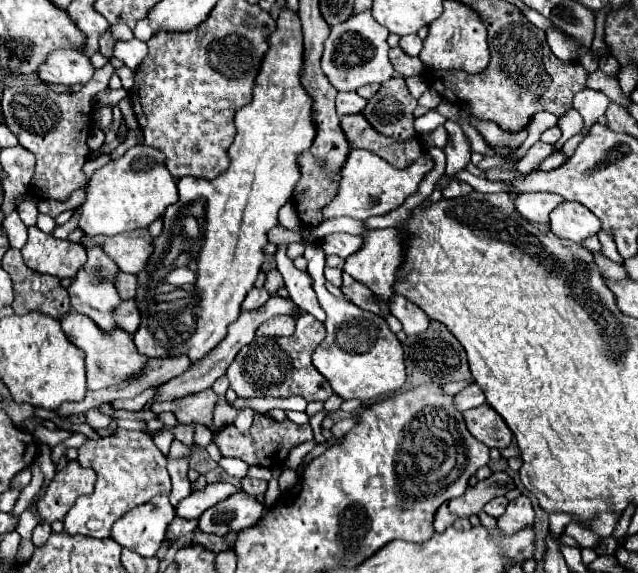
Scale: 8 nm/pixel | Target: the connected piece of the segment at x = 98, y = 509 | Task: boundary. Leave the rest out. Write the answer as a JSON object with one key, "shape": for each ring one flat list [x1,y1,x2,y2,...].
{"shape":[[117,429,109,437,89,439,79,447,77,461,83,467,91,467,97,471,95,491,91,495,83,495,75,501,75,505,65,515,65,531,69,535,91,535,105,539,111,533,113,523,131,511,133,507,147,503,157,493,169,493,171,481,167,473,167,457,155,447,153,437,145,431,127,431]]}

